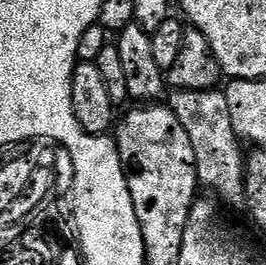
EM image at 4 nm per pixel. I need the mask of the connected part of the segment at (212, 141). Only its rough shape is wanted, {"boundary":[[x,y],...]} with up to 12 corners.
{"boundary":[[224,90],[178,91],[167,105],[191,137],[197,181],[245,203],[246,152]]}

